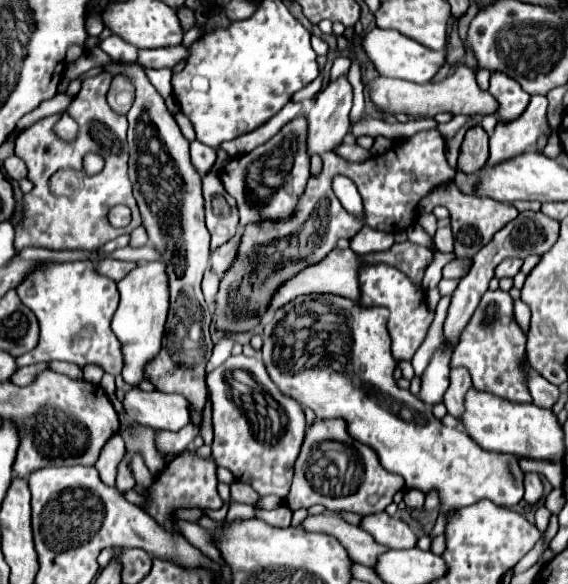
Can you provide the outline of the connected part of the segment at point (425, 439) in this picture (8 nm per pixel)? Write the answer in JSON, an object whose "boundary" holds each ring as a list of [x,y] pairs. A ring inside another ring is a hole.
{"boundary":[[[307,294],[307,296],[299,296],[295,298],[295,302],[289,302],[287,306],[279,308],[273,316],[273,320],[265,326],[265,336],[263,336],[263,362],[265,362],[265,368],[271,376],[271,380],[279,386],[279,390],[283,390],[283,394],[289,394],[293,400],[299,400],[303,406],[311,408],[315,412],[317,418],[345,418],[347,420],[347,428],[351,430],[351,436],[353,438],[359,438],[359,442],[371,446],[381,464],[389,470],[389,472],[395,472],[399,476],[403,476],[405,480],[405,486],[413,486],[417,490],[421,490],[423,494],[429,494],[429,492],[437,492],[439,494],[439,518],[437,518],[437,524],[435,528],[431,530],[431,536],[439,536],[445,532],[447,528],[447,520],[449,520],[449,514],[459,510],[459,508],[465,508],[465,506],[471,506],[479,500],[491,500],[495,502],[497,506],[503,506],[503,508],[511,508],[515,504],[519,504],[523,500],[523,470],[519,468],[517,464],[517,458],[513,454],[501,454],[501,452],[487,452],[483,450],[475,440],[471,440],[471,436],[467,434],[467,430],[463,426],[457,426],[457,428],[447,428],[441,424],[441,420],[437,420],[431,412],[431,408],[427,408],[425,402],[421,402],[417,396],[413,396],[409,390],[401,390],[397,386],[397,380],[393,378],[393,372],[397,368],[397,362],[391,354],[391,336],[389,336],[389,330],[387,330],[387,310],[385,308],[367,308],[367,306],[361,306],[359,302],[355,300],[349,300],[349,298],[343,298],[343,296],[337,296],[337,294]]]}

